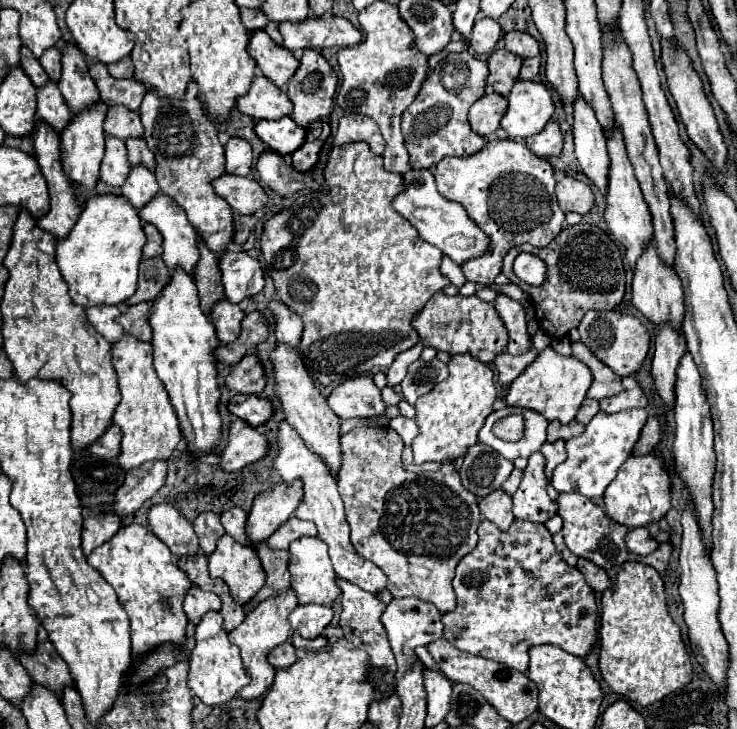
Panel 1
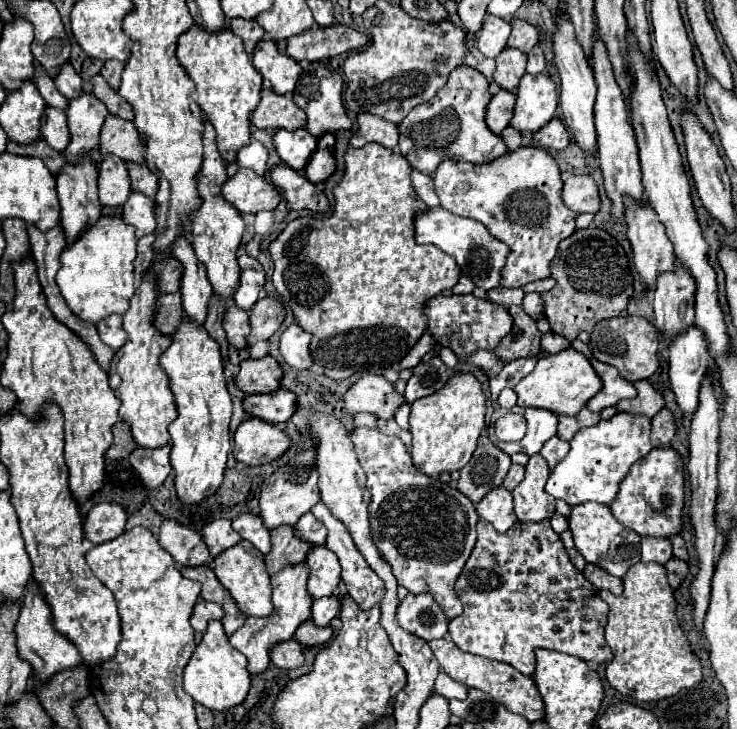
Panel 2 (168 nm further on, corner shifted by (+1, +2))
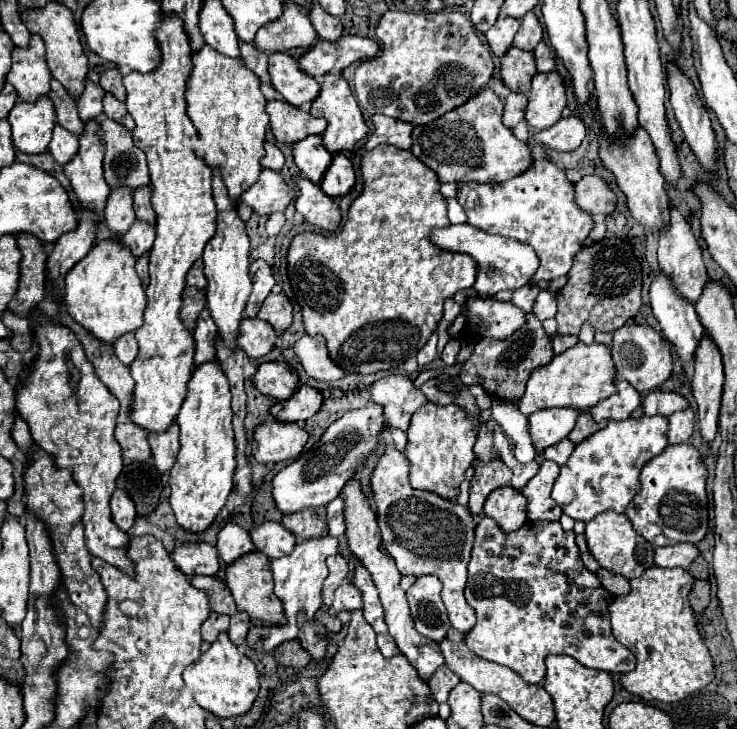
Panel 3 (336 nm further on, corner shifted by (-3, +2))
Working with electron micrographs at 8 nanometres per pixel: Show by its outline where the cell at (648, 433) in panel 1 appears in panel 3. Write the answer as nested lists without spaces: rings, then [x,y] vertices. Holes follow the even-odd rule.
[[[691,408],[675,412],[667,420],[669,420],[669,430],[667,430],[669,444],[683,444],[691,440],[695,428],[695,412]]]

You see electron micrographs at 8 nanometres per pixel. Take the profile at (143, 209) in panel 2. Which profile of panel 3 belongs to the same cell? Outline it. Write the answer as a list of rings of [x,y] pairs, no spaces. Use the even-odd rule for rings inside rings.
[[[135,220],[133,226],[121,236],[123,244],[131,248],[135,256],[141,256],[143,252],[149,252],[155,240],[155,228],[143,220]]]

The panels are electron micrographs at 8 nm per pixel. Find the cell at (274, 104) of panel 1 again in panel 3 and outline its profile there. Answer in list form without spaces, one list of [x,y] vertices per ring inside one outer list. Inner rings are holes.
[[[283,100],[267,102],[267,114],[271,118],[269,126],[277,142],[293,144],[311,134],[323,134],[327,120],[313,118],[307,108],[291,106]]]

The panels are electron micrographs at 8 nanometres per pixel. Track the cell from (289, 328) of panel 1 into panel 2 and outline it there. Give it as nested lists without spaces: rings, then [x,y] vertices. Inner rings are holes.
[[[289,326],[281,334],[279,350],[281,350],[281,356],[285,358],[285,362],[291,368],[295,368],[295,370],[307,370],[307,368],[313,366],[309,344],[311,344],[311,334],[307,334],[299,326]]]

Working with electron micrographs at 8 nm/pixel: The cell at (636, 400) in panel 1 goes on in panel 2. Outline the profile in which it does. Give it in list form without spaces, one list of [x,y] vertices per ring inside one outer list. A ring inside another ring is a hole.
[[[649,380],[635,382],[635,388],[637,388],[637,398],[633,398],[633,400],[621,400],[617,404],[617,408],[621,408],[623,412],[642,414],[643,416],[653,418],[665,406],[665,400],[663,400],[661,392],[655,390]]]

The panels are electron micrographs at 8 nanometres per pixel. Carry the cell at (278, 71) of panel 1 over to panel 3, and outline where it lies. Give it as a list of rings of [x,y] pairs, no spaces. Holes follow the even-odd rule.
[[[275,52],[269,56],[269,76],[273,88],[293,106],[311,102],[319,94],[317,80],[299,70],[297,60],[285,52]]]

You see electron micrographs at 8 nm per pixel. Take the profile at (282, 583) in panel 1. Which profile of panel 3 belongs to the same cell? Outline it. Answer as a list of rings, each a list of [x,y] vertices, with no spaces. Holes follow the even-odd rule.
[[[325,506],[311,508],[311,512],[297,512],[295,516],[285,516],[281,524],[295,536],[297,544],[307,538],[319,538],[327,534],[325,522]]]

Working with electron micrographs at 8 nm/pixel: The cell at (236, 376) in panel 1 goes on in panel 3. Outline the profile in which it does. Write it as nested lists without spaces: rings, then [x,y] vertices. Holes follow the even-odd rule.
[[[265,362],[253,376],[255,388],[275,400],[287,400],[297,390],[297,372],[287,362]]]

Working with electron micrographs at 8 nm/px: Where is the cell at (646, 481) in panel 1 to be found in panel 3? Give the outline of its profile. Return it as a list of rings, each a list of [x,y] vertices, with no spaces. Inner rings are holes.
[[[691,444],[667,446],[661,454],[649,460],[641,474],[641,488],[629,502],[625,514],[635,532],[653,546],[671,546],[679,542],[697,544],[707,532],[707,470],[701,464],[701,454]]]

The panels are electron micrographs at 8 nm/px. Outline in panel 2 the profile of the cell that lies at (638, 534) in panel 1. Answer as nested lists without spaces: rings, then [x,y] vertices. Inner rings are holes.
[[[643,538],[641,554],[643,554],[641,556],[643,562],[667,564],[673,558],[673,544],[671,540],[663,540],[663,538]]]

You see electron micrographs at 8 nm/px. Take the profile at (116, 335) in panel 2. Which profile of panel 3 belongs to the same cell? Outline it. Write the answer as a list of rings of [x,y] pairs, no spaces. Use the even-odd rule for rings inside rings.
[[[127,332],[125,336],[119,336],[119,340],[115,340],[113,348],[115,348],[117,358],[119,358],[123,364],[127,364],[127,366],[135,360],[137,350],[139,350],[139,348],[137,348],[137,342],[135,342],[133,332]]]

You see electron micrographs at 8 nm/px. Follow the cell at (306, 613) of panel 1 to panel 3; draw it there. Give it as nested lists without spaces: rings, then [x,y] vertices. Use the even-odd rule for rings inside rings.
[[[343,580],[343,584],[335,591],[332,608],[335,612],[341,612],[341,610],[357,610],[357,608],[361,608],[359,590],[357,590],[349,580]]]

